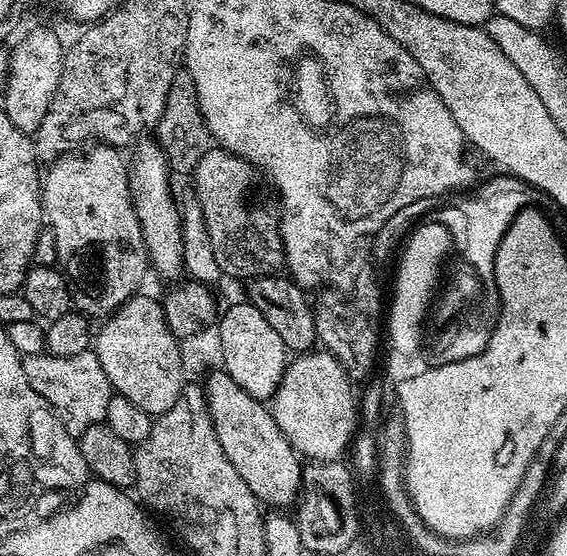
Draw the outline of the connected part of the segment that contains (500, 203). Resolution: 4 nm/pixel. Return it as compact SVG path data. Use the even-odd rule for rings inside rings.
M510 175L495 176L499 177L491 177L488 181L480 180L459 205L459 213L463 216L461 257L476 269L476 274L481 279L494 278L497 247L501 247L505 231L515 222L520 211L532 204L533 189L526 181Z

